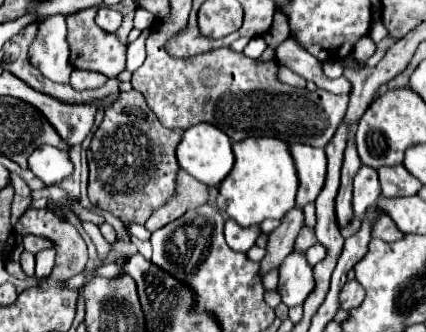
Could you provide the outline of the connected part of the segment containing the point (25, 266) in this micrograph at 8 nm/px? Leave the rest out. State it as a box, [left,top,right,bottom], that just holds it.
[20,250,35,277]

